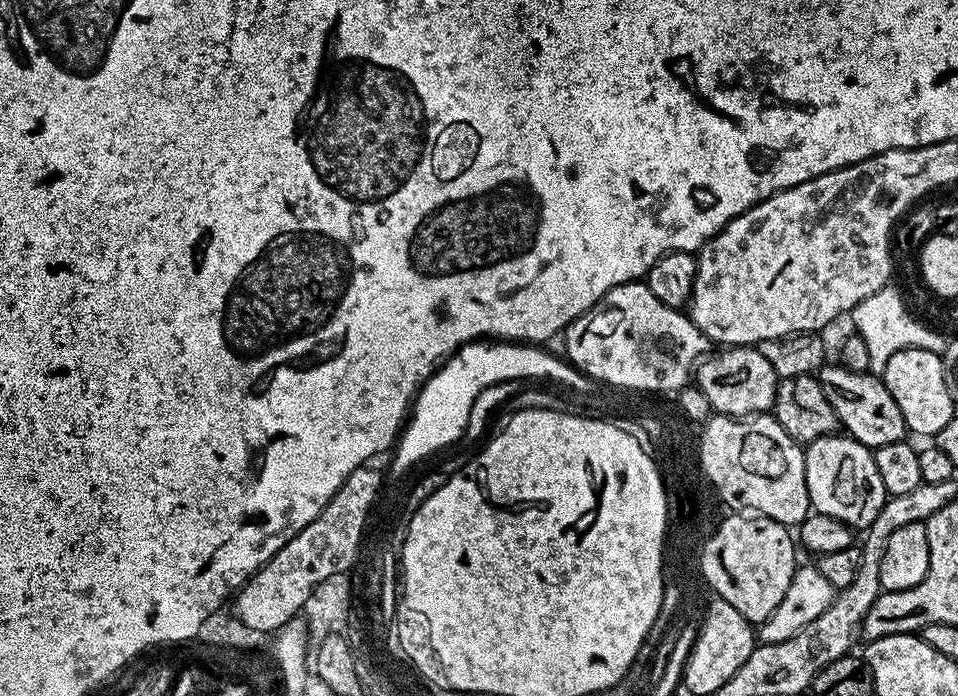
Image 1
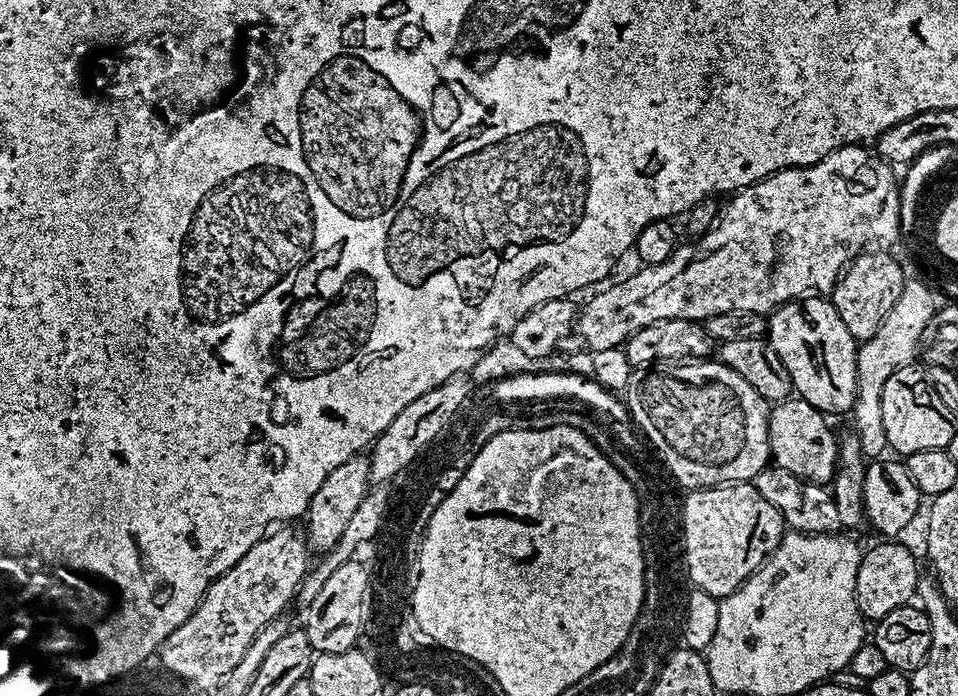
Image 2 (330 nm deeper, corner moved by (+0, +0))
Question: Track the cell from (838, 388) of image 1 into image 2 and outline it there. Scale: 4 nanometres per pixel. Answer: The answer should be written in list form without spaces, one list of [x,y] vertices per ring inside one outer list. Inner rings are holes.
[[[809,294],[799,300],[781,304],[767,317],[766,339],[782,358],[792,379],[795,395],[810,402],[820,412],[853,411],[856,402],[856,354],[858,342],[846,330],[831,299]]]

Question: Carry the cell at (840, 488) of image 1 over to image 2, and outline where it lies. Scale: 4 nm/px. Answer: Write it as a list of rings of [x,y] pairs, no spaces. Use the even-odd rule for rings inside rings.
[[[799,398],[779,401],[768,413],[768,447],[775,467],[785,468],[811,484],[827,485],[836,474],[838,436],[824,420],[825,413],[810,406],[810,402]]]

